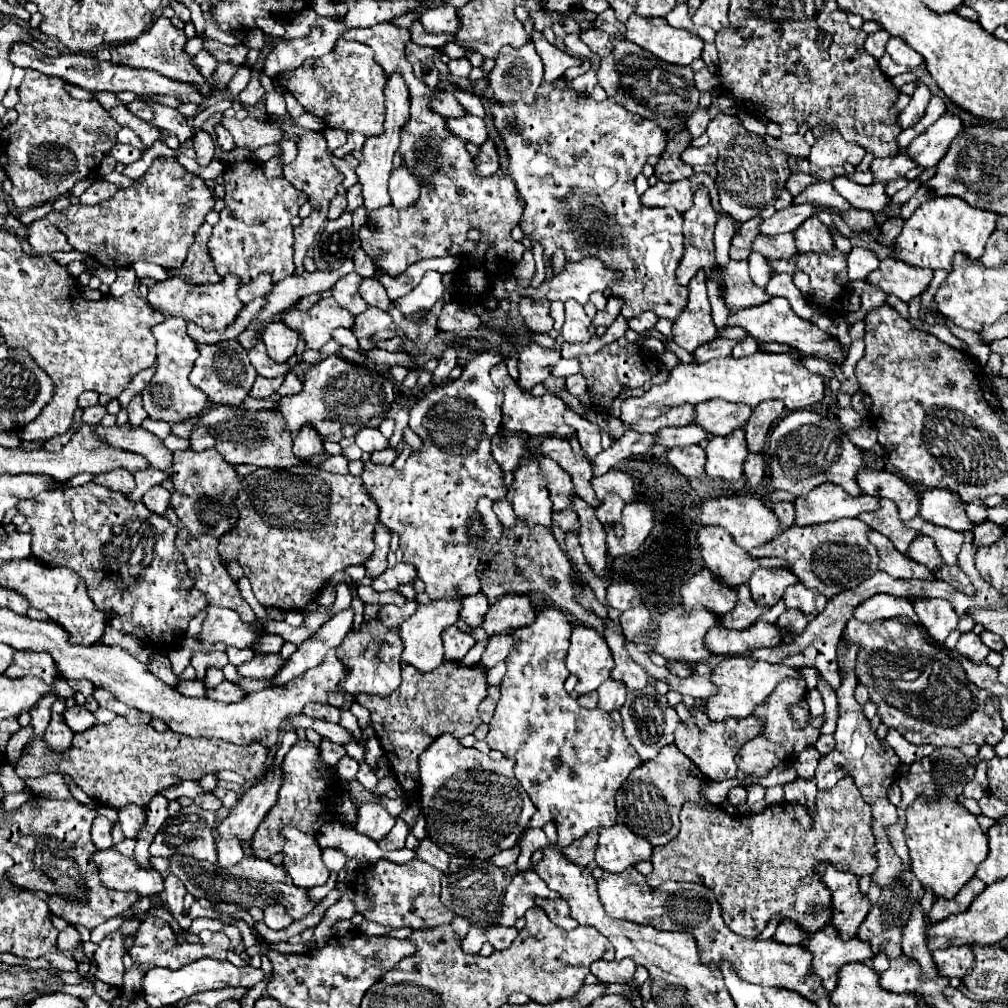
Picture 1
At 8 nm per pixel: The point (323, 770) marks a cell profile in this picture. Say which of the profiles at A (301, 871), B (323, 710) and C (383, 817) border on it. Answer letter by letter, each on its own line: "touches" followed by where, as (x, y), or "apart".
A: touches (296, 828)
B: apart
C: touches (377, 804)

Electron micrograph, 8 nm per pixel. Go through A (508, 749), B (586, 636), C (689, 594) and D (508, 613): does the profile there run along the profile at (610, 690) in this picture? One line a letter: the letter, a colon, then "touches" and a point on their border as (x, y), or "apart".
A: touches (602, 710)
B: touches (603, 682)
C: apart
D: apart

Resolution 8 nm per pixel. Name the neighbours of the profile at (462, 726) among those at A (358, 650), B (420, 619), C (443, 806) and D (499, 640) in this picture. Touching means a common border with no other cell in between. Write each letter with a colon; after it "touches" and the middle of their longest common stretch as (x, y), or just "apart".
A: touches (390, 693)
B: touches (422, 671)
C: touches (427, 747)
D: touches (482, 666)

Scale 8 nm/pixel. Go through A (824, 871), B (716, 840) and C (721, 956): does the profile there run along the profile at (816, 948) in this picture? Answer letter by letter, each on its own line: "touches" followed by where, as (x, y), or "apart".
A: touches (838, 935)
B: touches (818, 929)
C: touches (811, 972)

